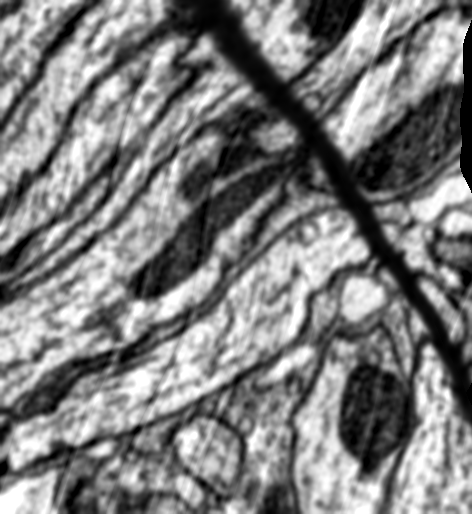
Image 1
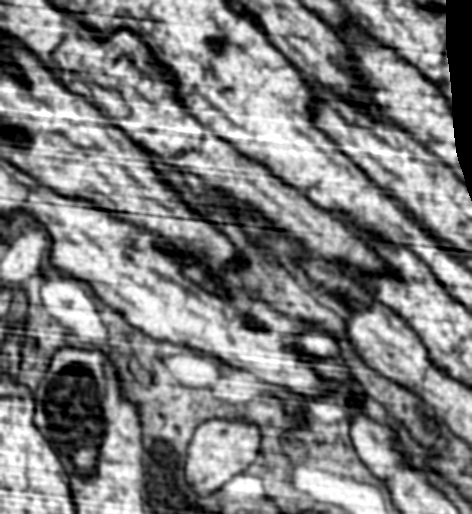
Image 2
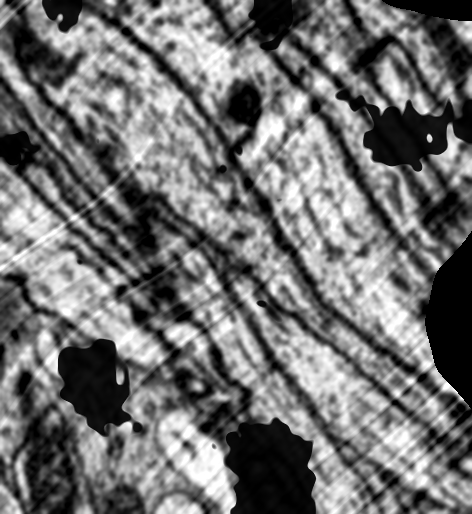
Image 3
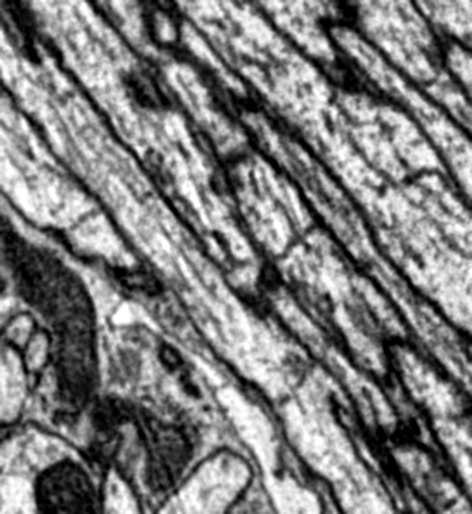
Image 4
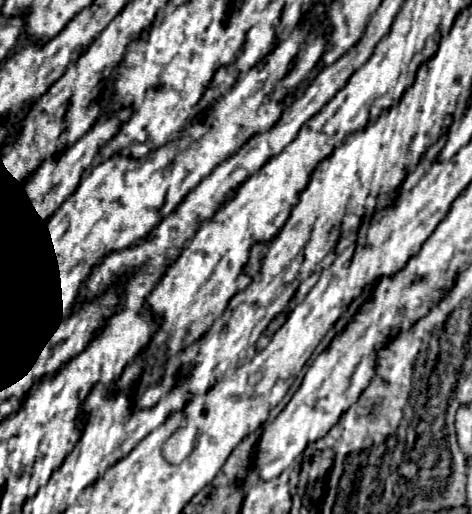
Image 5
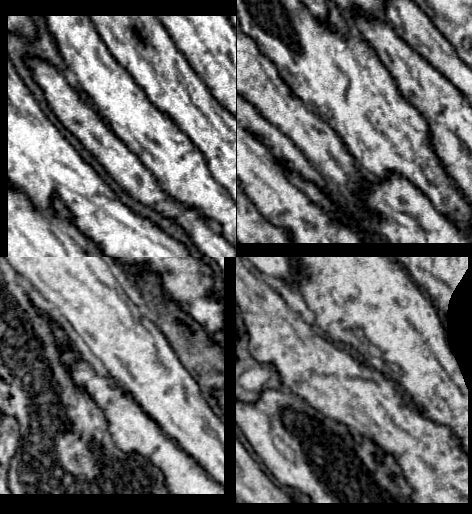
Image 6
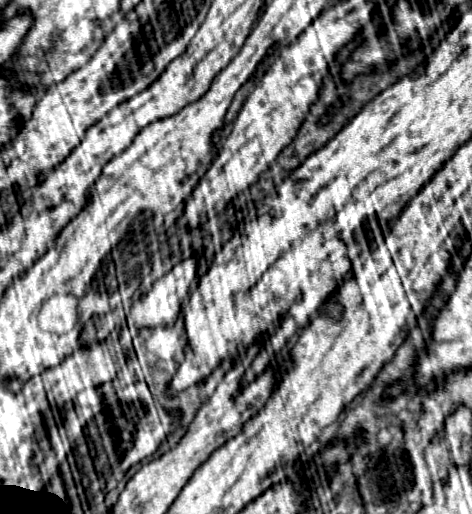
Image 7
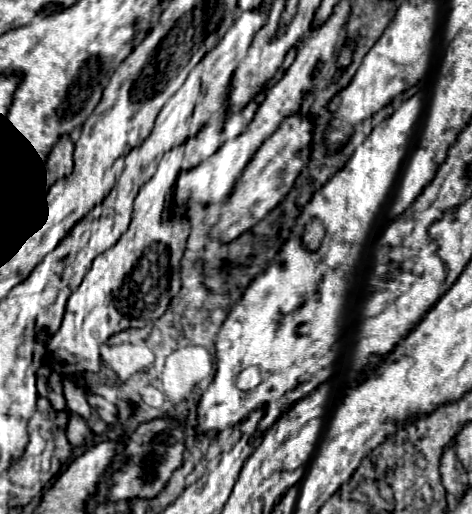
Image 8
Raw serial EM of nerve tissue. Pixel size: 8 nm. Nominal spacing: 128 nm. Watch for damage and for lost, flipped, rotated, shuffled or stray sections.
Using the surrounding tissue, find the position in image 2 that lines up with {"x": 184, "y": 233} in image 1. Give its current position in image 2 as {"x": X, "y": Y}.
{"x": 257, "y": 209}

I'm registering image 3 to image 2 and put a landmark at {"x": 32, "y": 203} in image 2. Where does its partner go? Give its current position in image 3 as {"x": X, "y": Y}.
{"x": 39, "y": 243}

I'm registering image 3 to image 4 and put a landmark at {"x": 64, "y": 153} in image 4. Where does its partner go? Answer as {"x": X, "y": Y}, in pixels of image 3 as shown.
{"x": 28, "y": 205}

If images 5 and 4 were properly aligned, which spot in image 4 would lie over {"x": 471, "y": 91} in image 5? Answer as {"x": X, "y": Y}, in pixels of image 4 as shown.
{"x": 47, "y": 39}

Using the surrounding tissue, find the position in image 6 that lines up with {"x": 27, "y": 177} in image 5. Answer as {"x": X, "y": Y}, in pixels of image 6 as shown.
{"x": 469, "y": 174}

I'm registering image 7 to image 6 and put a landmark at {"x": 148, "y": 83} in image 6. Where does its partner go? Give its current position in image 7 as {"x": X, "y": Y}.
{"x": 299, "y": 33}

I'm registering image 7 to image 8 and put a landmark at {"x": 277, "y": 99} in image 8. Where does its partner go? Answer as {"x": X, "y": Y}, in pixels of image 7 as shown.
{"x": 241, "y": 93}

